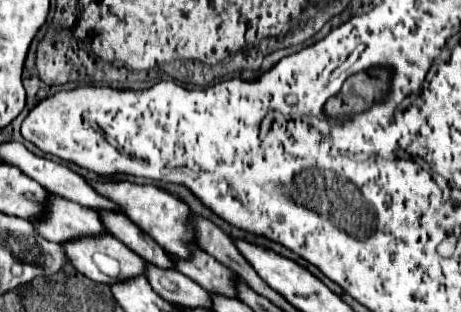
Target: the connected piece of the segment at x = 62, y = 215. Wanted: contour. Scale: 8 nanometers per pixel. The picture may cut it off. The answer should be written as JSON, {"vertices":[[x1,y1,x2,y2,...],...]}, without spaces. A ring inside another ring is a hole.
{"vertices":[[50,193,50,213,46,213,46,221,32,221,32,225,38,229,40,237,56,243,82,235,104,233,96,211,86,209,74,201,70,203,54,193]]}

